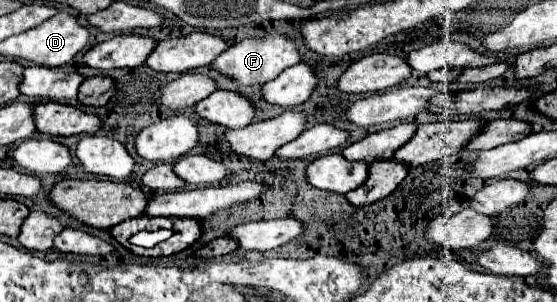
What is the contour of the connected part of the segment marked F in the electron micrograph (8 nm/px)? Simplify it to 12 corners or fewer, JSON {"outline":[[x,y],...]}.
{"outline":[[288,36],[244,38],[212,62],[244,86],[266,84],[298,64]]}

